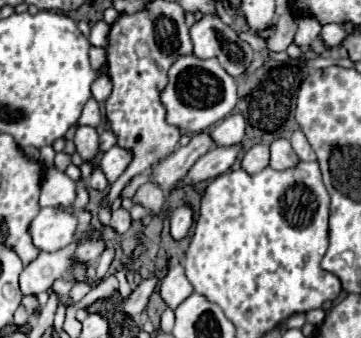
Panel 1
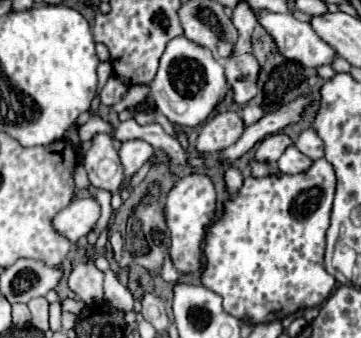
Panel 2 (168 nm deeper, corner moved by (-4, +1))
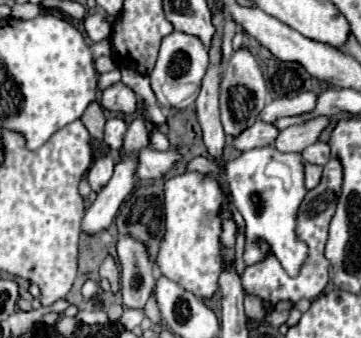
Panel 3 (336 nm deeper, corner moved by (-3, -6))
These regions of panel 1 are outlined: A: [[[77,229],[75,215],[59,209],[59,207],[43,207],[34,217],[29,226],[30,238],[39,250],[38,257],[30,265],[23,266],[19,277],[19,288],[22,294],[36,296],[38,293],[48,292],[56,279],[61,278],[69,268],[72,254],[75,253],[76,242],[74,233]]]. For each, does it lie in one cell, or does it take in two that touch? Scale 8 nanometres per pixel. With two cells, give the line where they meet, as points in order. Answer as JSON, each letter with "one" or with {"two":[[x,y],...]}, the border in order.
{"A":{"two":[[74,242],[70,242],[53,252],[39,252]]}}

